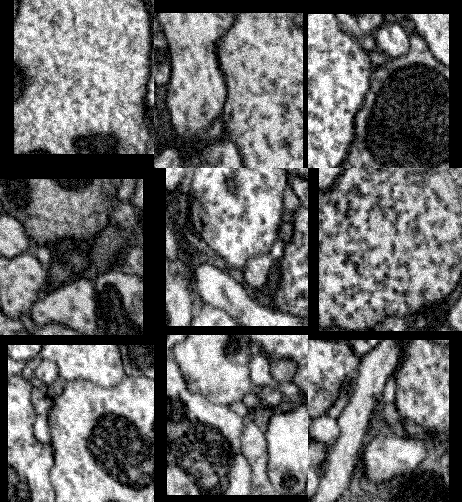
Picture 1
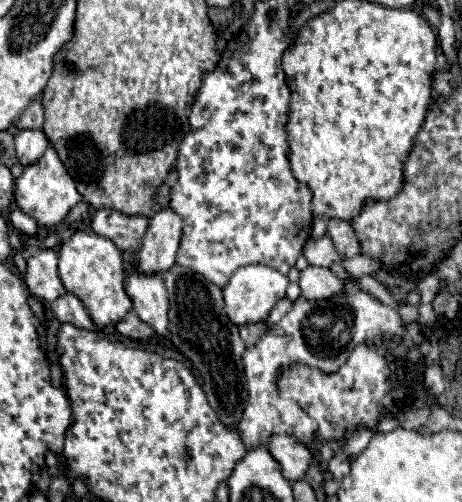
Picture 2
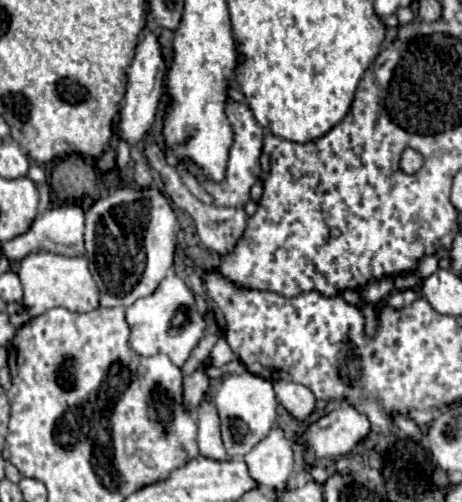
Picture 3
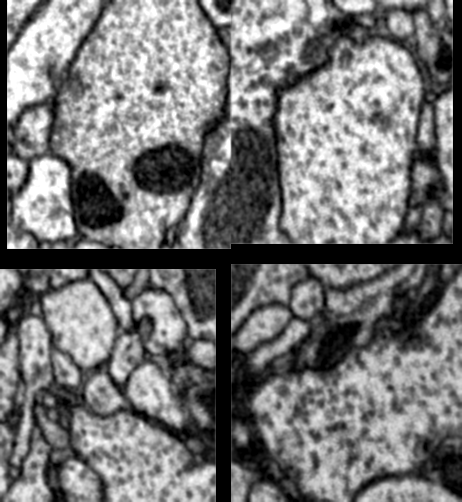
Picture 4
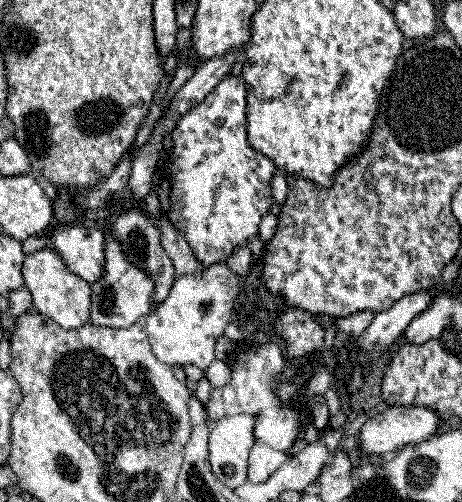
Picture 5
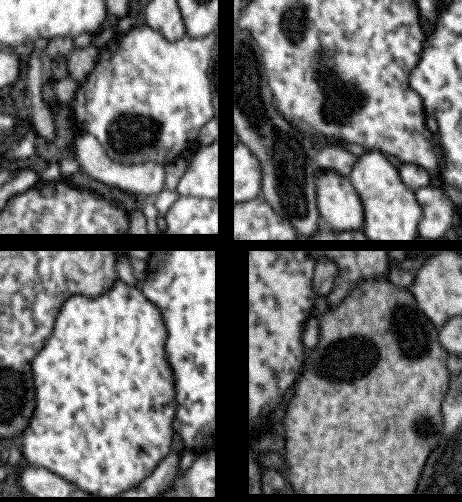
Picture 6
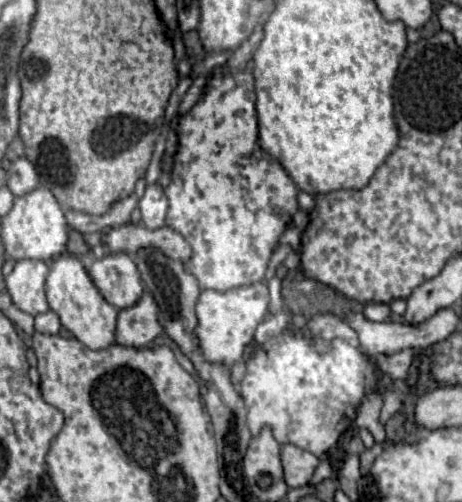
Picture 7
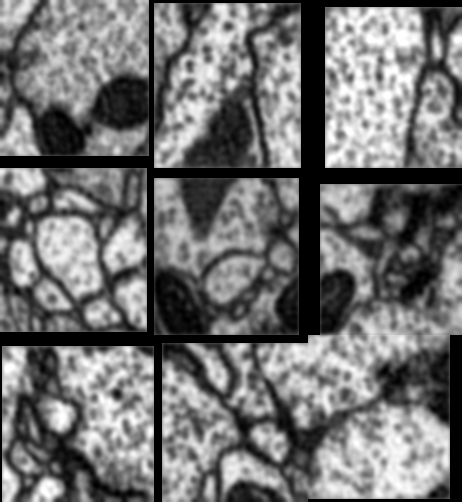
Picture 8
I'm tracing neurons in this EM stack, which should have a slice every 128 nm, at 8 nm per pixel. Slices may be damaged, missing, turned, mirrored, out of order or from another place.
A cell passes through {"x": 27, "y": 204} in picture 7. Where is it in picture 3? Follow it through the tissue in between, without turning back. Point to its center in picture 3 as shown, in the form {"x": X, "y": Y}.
{"x": 18, "y": 199}

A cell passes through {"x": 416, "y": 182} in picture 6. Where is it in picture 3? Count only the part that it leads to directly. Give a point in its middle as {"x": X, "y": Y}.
{"x": 9, "y": 288}

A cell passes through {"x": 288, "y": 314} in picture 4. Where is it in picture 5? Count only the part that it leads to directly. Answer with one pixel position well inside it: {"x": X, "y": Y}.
{"x": 184, "y": 331}

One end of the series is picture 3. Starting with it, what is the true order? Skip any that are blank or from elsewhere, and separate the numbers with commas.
3, 1, 5, 7, 6, 2, 8, 4

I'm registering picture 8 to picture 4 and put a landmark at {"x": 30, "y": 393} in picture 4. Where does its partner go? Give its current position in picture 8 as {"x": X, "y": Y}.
{"x": 22, "y": 319}

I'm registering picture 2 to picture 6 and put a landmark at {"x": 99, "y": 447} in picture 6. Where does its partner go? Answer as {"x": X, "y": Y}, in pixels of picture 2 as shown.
{"x": 352, "y": 36}

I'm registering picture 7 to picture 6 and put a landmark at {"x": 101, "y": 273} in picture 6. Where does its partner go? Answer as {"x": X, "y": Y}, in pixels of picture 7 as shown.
{"x": 343, "y": 217}

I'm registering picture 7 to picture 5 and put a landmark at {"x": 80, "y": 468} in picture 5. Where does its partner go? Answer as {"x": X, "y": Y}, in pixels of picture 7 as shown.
{"x": 119, "y": 485}

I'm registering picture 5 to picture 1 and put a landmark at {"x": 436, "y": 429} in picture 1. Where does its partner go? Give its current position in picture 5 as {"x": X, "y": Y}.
{"x": 414, "y": 419}

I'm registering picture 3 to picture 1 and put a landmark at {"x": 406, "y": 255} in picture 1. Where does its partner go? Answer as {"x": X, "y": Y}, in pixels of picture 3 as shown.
{"x": 382, "y": 232}

